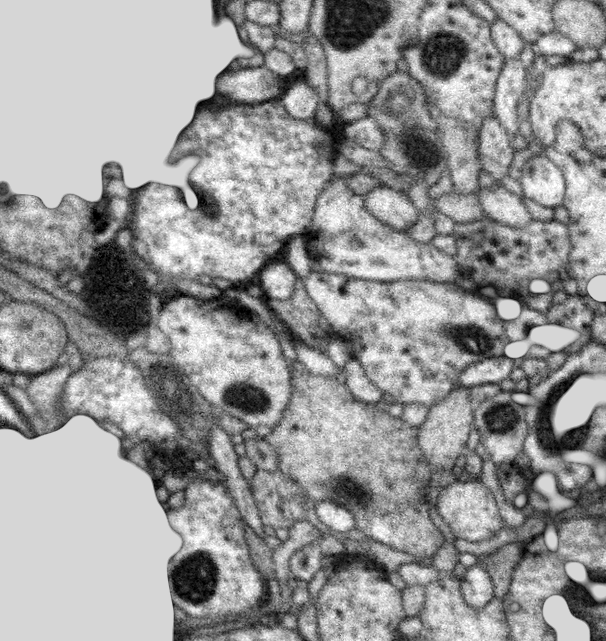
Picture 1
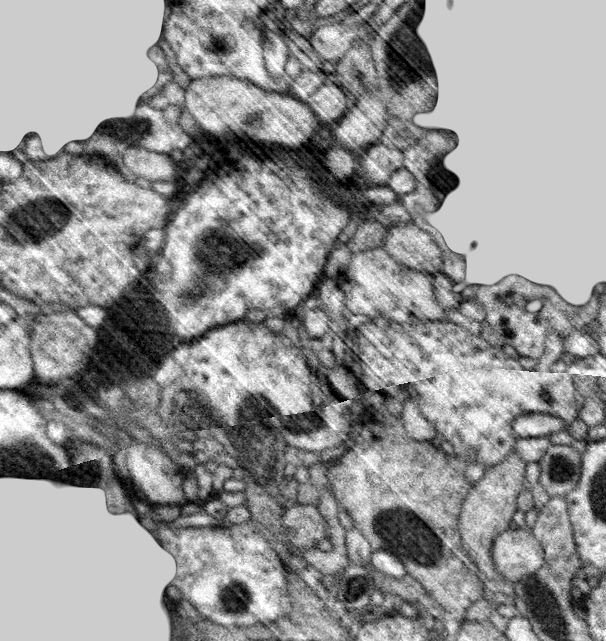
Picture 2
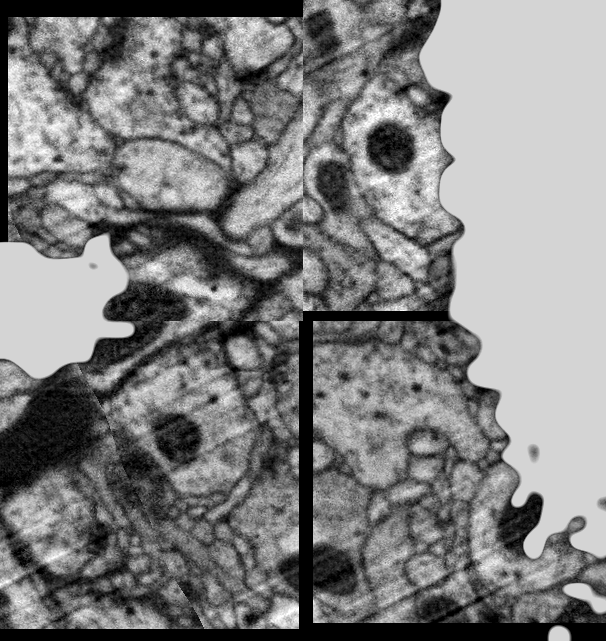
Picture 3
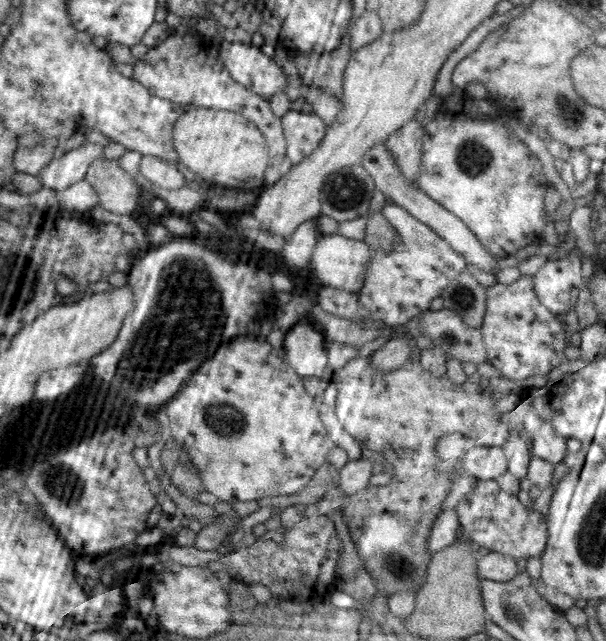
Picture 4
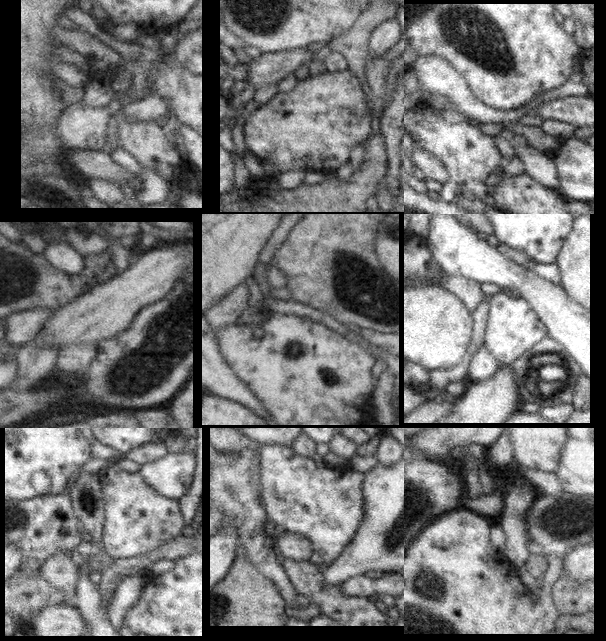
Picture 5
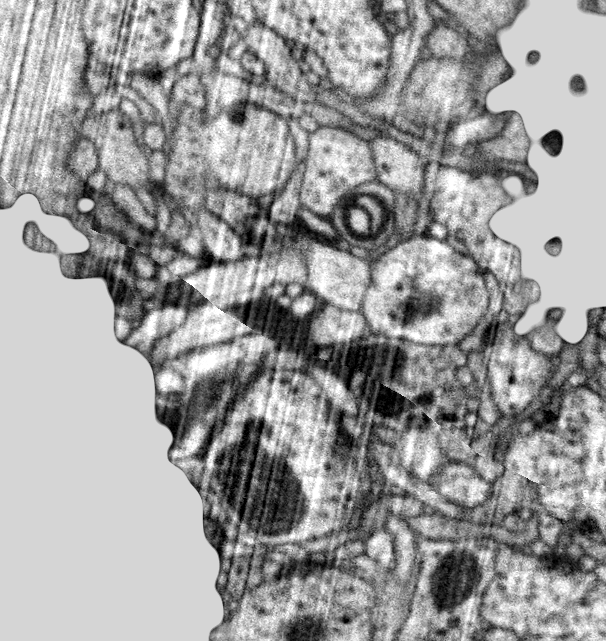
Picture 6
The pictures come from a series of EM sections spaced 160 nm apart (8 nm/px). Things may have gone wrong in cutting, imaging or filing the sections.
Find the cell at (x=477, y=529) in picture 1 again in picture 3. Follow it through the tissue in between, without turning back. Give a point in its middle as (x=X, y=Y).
(x=425, y=571)

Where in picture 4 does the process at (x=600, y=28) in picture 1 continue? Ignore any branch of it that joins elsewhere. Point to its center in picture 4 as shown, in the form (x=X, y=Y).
(x=595, y=76)

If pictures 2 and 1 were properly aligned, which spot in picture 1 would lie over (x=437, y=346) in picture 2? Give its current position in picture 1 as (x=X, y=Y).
(x=407, y=297)

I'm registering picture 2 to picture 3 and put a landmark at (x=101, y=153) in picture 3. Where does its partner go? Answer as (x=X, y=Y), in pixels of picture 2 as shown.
(x=178, y=88)

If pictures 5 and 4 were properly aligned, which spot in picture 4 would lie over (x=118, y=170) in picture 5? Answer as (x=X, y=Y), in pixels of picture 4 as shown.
(x=74, y=199)

